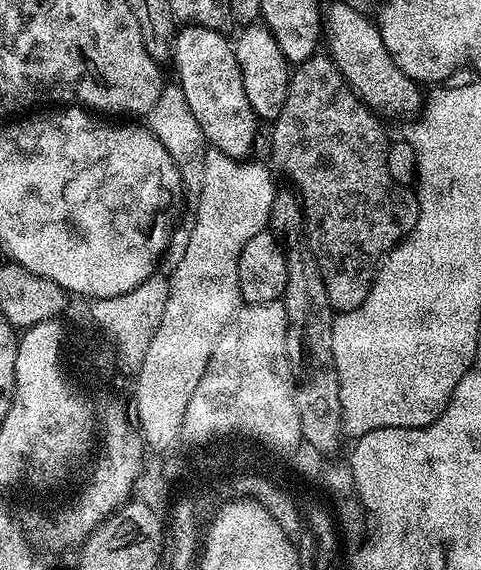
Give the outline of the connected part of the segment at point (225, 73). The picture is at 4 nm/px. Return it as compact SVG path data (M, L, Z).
M184 25L177 30L173 44L173 58L176 71L180 74L178 85L182 93L186 93L186 105L190 105L190 113L194 113L194 121L202 125L207 146L226 153L231 159L247 160L256 143L256 126L258 120L250 101L246 97L246 89L242 85L242 73L238 69L236 52L230 39L214 27L198 27Z

